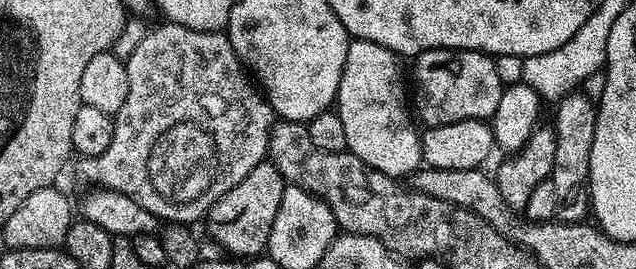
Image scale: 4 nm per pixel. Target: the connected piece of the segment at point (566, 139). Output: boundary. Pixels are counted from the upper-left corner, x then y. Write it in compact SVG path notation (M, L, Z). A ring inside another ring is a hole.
M575 92L566 94L557 99L558 111L554 114L552 129L557 137L556 160L554 170L550 173L549 182L556 188L556 204L559 222L582 222L591 213L590 208L590 153L592 152L592 140L596 136L596 120L598 108L595 99L588 95Z

